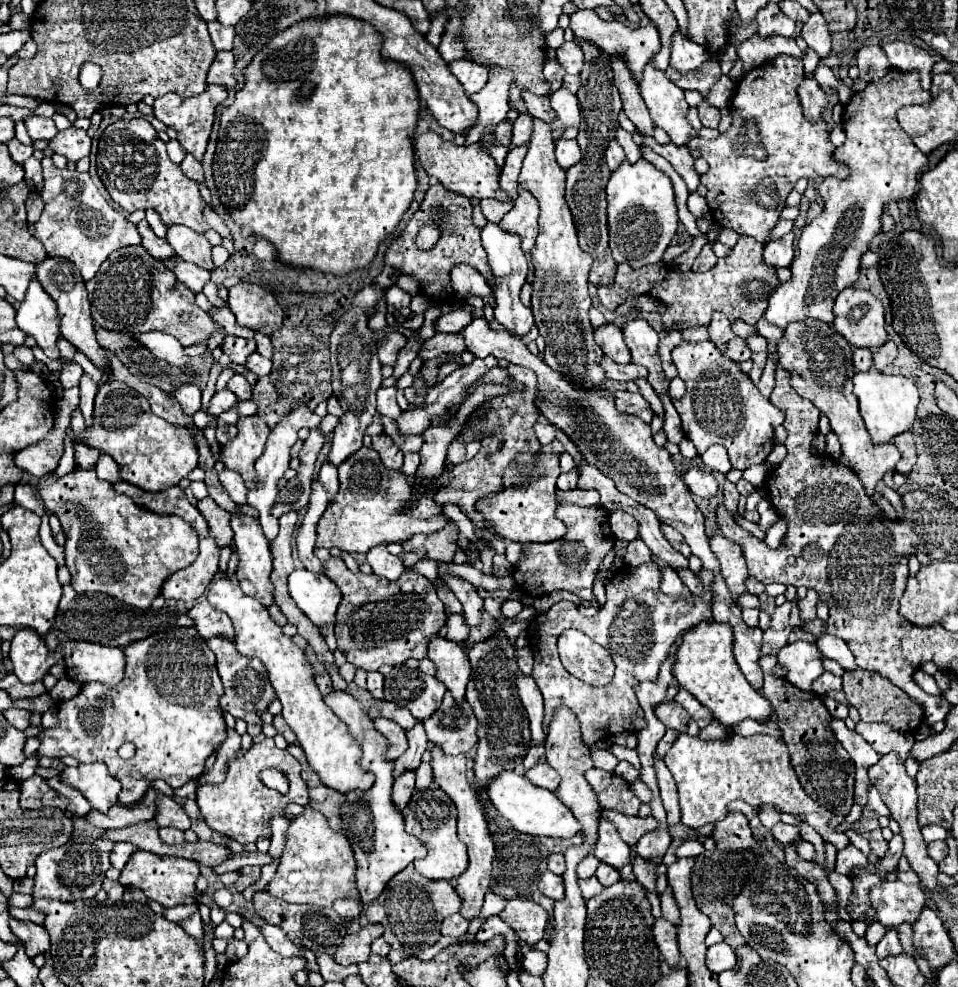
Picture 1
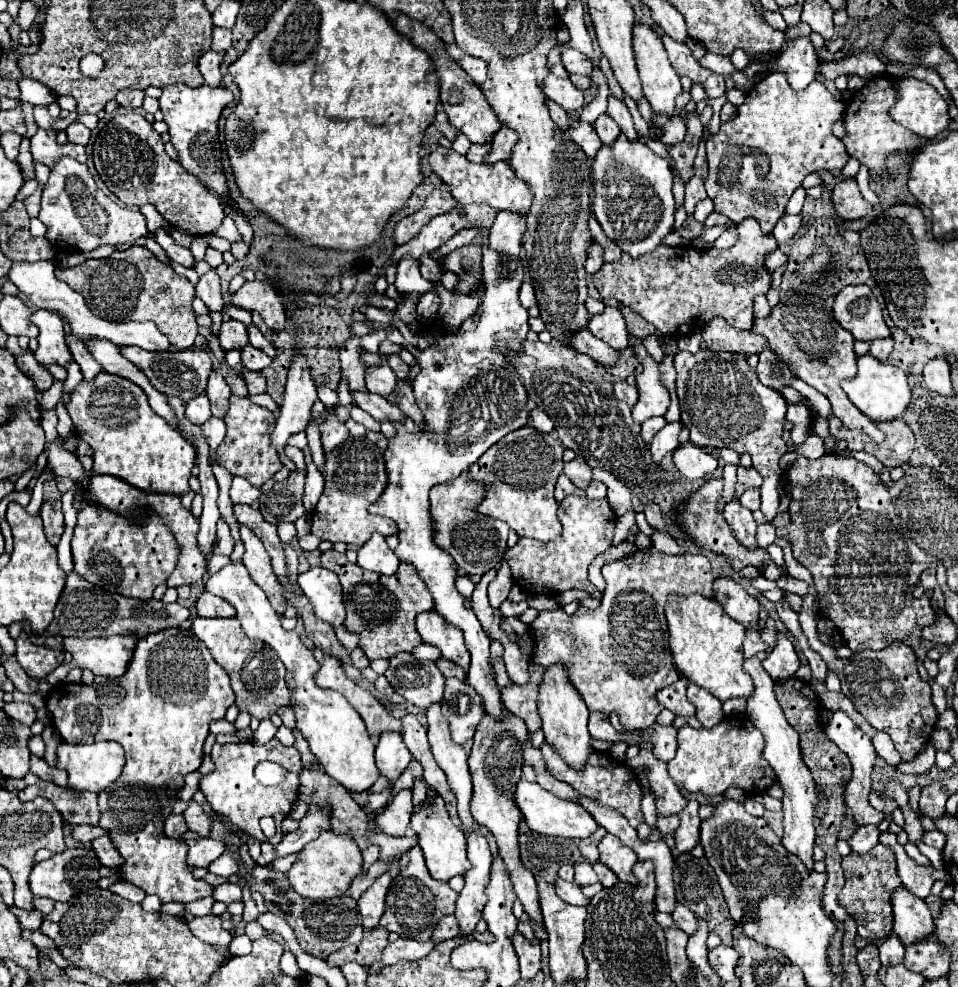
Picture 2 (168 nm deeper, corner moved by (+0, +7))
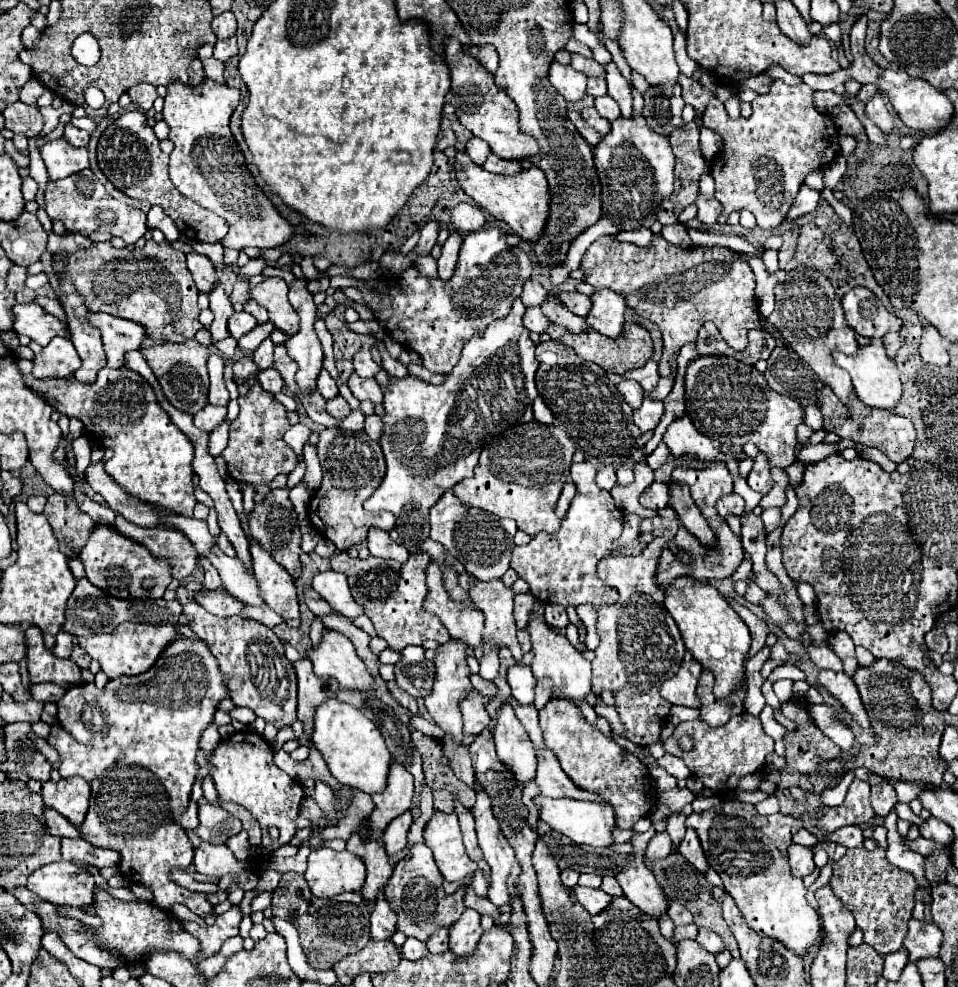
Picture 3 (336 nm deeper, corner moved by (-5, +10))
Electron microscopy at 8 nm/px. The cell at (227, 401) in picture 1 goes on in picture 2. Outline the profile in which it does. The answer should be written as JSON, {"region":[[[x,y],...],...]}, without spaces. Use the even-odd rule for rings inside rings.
{"region":[[[211,372],[209,376],[209,386],[207,386],[207,398],[211,400],[211,412],[215,418],[223,418],[227,414],[227,408],[229,408],[229,396],[231,396],[231,390],[229,386],[225,384],[225,378],[219,374],[219,372]]]}

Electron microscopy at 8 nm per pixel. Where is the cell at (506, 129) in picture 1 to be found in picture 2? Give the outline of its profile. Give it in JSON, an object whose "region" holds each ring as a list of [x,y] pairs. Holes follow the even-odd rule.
{"region":[[[487,142],[487,144],[471,144],[471,148],[467,150],[467,160],[471,160],[471,162],[483,162],[483,158],[485,158],[485,154],[489,152],[489,148],[491,148],[491,142]]]}

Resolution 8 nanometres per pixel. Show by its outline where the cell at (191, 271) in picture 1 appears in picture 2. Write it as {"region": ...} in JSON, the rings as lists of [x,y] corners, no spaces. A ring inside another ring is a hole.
{"region":[[[215,270],[203,274],[195,290],[197,290],[197,296],[205,302],[209,312],[221,312],[225,308],[225,300],[221,296],[221,286],[219,286],[219,276],[215,274]]]}

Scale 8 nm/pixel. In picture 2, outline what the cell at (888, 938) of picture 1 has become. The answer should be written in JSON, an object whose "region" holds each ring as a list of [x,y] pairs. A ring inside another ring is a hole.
{"region":[[[893,934],[893,936],[885,938],[885,940],[879,944],[879,954],[881,954],[881,964],[883,964],[883,966],[895,966],[895,964],[901,964],[901,962],[903,962],[905,946],[903,946],[901,940]]]}

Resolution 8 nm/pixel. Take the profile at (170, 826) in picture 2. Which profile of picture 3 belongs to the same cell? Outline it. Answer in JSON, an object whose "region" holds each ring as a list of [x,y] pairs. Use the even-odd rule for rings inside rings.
{"region":[[[190,803],[188,805],[188,809],[186,809],[186,813],[176,821],[182,829],[196,829],[196,825],[198,825],[198,805],[196,803]]]}

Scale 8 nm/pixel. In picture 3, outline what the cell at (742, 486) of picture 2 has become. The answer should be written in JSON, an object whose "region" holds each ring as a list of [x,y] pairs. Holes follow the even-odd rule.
{"region":[[[728,495],[724,499],[718,499],[716,509],[720,515],[728,515],[728,513],[740,515],[744,511],[744,499],[740,495]]]}

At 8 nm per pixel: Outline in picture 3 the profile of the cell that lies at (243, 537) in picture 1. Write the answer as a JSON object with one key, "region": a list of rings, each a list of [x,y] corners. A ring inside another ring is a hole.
{"region":[[[250,537],[250,553],[252,553],[252,571],[260,585],[262,597],[268,607],[272,607],[284,619],[298,617],[298,597],[294,579],[290,573],[276,565],[274,557]]]}

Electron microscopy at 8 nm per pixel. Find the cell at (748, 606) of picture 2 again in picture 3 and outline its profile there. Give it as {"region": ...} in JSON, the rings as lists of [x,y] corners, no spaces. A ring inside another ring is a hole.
{"region":[[[730,599],[730,605],[732,605],[732,609],[744,619],[744,623],[746,623],[748,629],[750,629],[750,635],[752,635],[752,647],[750,647],[750,655],[748,655],[748,657],[752,657],[752,655],[756,655],[756,653],[764,647],[766,633],[768,633],[768,625],[766,625],[766,621],[762,621],[760,617],[756,617],[756,615],[754,615],[748,607],[744,607],[742,603]]]}

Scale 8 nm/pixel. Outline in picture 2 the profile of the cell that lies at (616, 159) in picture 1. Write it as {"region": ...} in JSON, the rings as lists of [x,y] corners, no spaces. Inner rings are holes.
{"region":[[[601,114],[601,116],[593,122],[593,128],[597,130],[597,134],[599,134],[599,138],[603,140],[605,146],[613,144],[615,138],[619,136],[619,132],[621,132],[619,126],[615,124],[615,120],[611,120],[611,116],[607,116],[607,114]]]}

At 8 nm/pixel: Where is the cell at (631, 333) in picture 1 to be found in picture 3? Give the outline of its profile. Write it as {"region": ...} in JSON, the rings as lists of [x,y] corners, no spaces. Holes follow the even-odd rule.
{"region":[[[646,397],[642,407],[634,411],[634,423],[640,427],[642,433],[646,433],[648,429],[654,429],[658,425],[662,413],[664,413],[664,401]]]}

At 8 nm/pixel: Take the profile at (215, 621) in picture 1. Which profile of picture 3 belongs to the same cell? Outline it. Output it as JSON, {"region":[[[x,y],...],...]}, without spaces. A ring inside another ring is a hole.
{"region":[[[224,589],[198,591],[195,593],[194,600],[198,601],[208,613],[220,615],[220,617],[232,617],[244,609],[244,605],[240,601],[236,601],[234,597],[230,597],[228,593],[224,593]]]}

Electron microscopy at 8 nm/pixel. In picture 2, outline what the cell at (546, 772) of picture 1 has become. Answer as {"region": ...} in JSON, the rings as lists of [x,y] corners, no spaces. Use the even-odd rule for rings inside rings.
{"region":[[[543,742],[541,752],[543,752],[543,758],[545,758],[545,762],[547,762],[549,772],[551,772],[557,780],[567,782],[567,784],[573,786],[579,794],[585,794],[585,796],[589,796],[589,798],[593,798],[593,800],[599,800],[599,802],[603,802],[603,804],[607,804],[607,806],[619,810],[619,812],[629,820],[631,826],[639,826],[639,824],[643,822],[643,814],[641,814],[641,808],[639,808],[641,796],[643,796],[641,786],[639,786],[635,774],[633,774],[631,770],[627,772],[627,768],[625,768],[621,762],[611,760],[607,754],[593,752],[593,754],[587,758],[587,764],[585,764],[579,772],[575,772],[575,768],[571,768],[565,760],[559,760],[559,754],[557,754],[555,748],[551,748],[547,742]]]}

